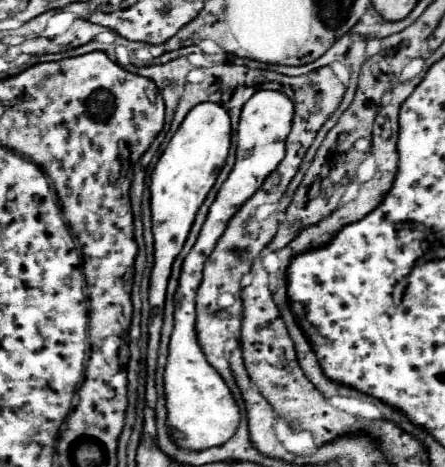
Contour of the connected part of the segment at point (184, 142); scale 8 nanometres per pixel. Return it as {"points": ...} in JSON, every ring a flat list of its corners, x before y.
{"points":[[201,103,187,113,185,121,179,125,177,133,167,143,161,159,157,161,151,173,151,215,153,215,154,263,149,285,149,301,151,301,151,319,148,328,148,347,146,356,146,393,143,432,155,436,156,401,155,373,159,350,159,333,163,325,163,293,167,289,167,281,171,275,171,265,175,257,181,253,183,243,189,235,189,229,195,221,199,207,203,205,207,193,215,185,215,179,225,165,227,153,231,145,231,121,227,111,215,103]]}

